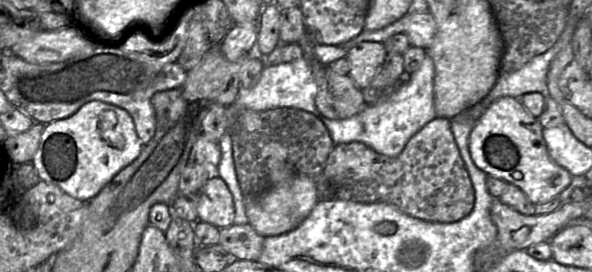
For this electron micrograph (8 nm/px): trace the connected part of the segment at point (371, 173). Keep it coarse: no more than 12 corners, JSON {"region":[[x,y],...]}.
{"region":[[450,120],[396,157],[336,145],[335,199],[428,222],[470,214],[475,191]]}

